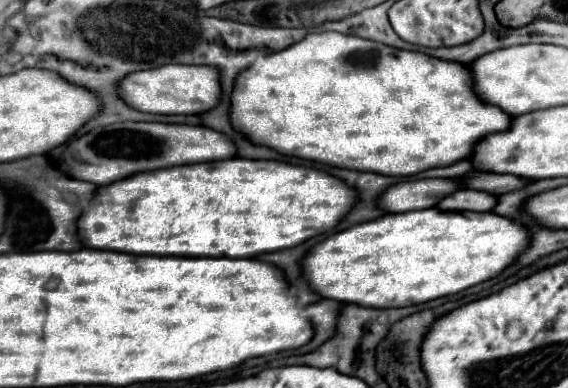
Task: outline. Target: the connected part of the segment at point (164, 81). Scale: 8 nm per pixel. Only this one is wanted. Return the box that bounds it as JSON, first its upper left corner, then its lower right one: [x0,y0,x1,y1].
[121,65,221,115]

